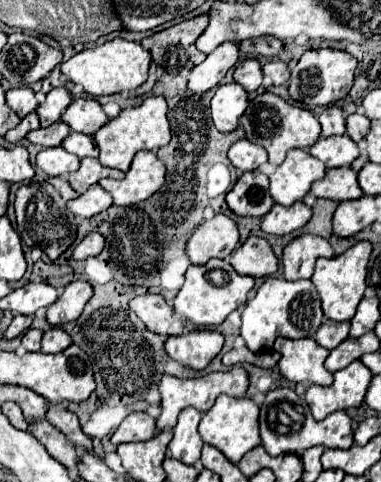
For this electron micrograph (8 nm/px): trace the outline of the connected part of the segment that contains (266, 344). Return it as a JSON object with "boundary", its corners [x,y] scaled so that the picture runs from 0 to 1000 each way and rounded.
{"boundary":[[[696,577],[664,622],[638,643],[633,701],[659,730],[696,730],[717,722],[722,701],[822,701],[848,668],[837,606],[816,581],[753,585],[748,577]]]}

